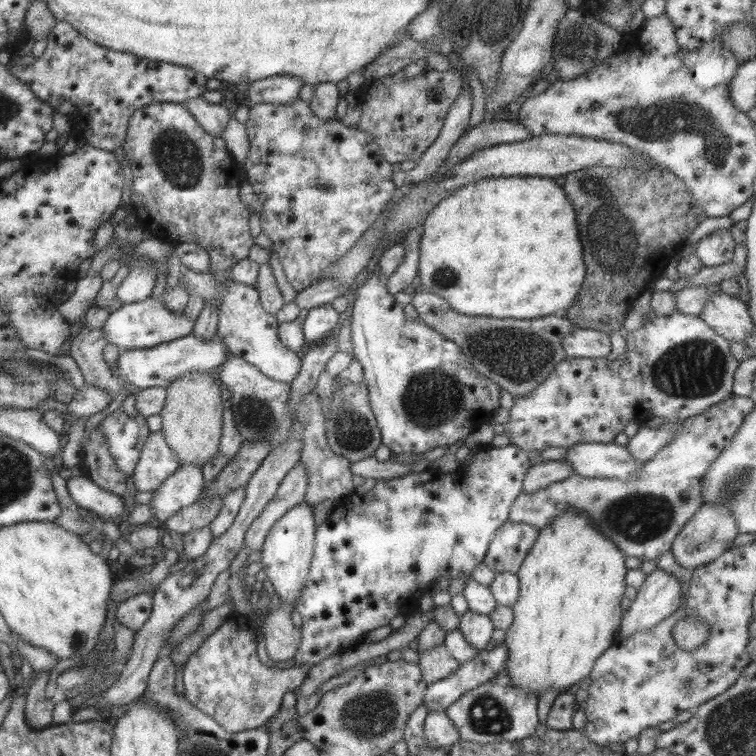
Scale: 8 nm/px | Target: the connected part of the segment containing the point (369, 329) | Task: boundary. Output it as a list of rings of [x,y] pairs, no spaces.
[[[366,272],[362,278],[362,282],[353,288],[350,296],[352,297],[352,304],[351,322],[349,322],[349,326],[351,327],[350,336],[351,344],[353,346],[353,355],[355,355],[355,360],[363,369],[362,382],[365,383],[367,391],[369,391],[368,401],[380,430],[381,445],[387,447],[391,454],[395,456],[422,455],[437,447],[448,447],[449,445],[460,444],[464,438],[468,434],[471,434],[481,423],[491,420],[492,411],[495,410],[495,408],[500,407],[499,397],[501,388],[492,381],[489,381],[489,379],[484,378],[481,374],[478,374],[477,371],[474,370],[474,366],[471,366],[471,363],[469,363],[469,359],[465,358],[465,355],[461,353],[461,349],[459,349],[453,342],[443,338],[443,334],[439,334],[437,331],[429,329],[429,326],[418,319],[406,319],[403,314],[403,306],[395,303],[393,295],[390,295],[387,292],[387,289],[379,276],[371,275],[371,272]]]

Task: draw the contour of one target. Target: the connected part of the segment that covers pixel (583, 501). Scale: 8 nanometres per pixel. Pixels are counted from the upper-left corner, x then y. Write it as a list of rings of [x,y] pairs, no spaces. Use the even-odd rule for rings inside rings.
[[[731,396],[701,414],[684,419],[672,436],[673,442],[667,442],[624,481],[617,477],[583,478],[573,473],[537,489],[537,492],[520,492],[510,506],[508,520],[543,529],[558,514],[572,508],[584,514],[596,531],[605,534],[625,557],[655,561],[669,550],[679,529],[703,504],[700,480],[705,470],[728,445],[733,433],[753,408],[753,401],[749,398]]]

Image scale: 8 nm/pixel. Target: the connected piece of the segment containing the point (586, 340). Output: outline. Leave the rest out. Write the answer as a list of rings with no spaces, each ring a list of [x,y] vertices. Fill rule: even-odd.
[[[575,327],[563,339],[563,351],[570,358],[605,358],[611,351],[608,335]]]

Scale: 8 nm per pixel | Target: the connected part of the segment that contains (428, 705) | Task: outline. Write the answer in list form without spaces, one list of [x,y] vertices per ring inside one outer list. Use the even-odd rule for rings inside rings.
[[[502,643],[491,650],[480,650],[469,660],[462,662],[449,676],[426,685],[422,703],[428,712],[444,712],[465,691],[501,673],[506,658],[506,649]]]

